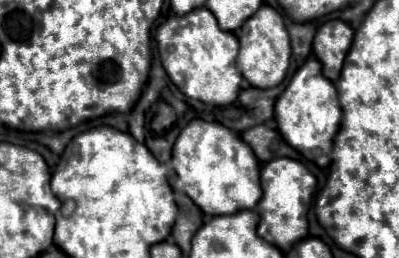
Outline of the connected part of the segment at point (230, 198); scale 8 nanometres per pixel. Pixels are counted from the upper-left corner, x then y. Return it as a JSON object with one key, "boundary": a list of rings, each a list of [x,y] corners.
{"boundary":[[[201,118],[191,120],[175,140],[173,168],[183,184],[185,194],[205,214],[217,216],[255,208],[257,200],[261,200],[259,160],[255,158],[251,146],[223,124],[205,122]]]}

